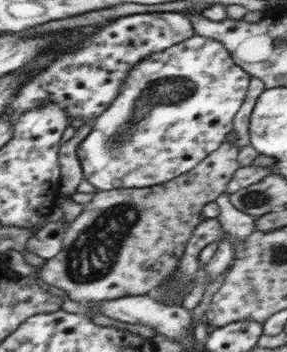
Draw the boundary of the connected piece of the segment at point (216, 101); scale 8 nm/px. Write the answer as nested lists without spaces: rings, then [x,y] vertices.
[[[196,33],[193,37],[151,54],[147,62],[131,69],[131,78],[123,81],[119,102],[109,105],[107,114],[100,114],[91,132],[79,143],[77,154],[84,178],[99,191],[113,189],[145,189],[181,177],[199,162],[226,145],[234,117],[245,104],[251,75],[244,71],[222,42]]]

